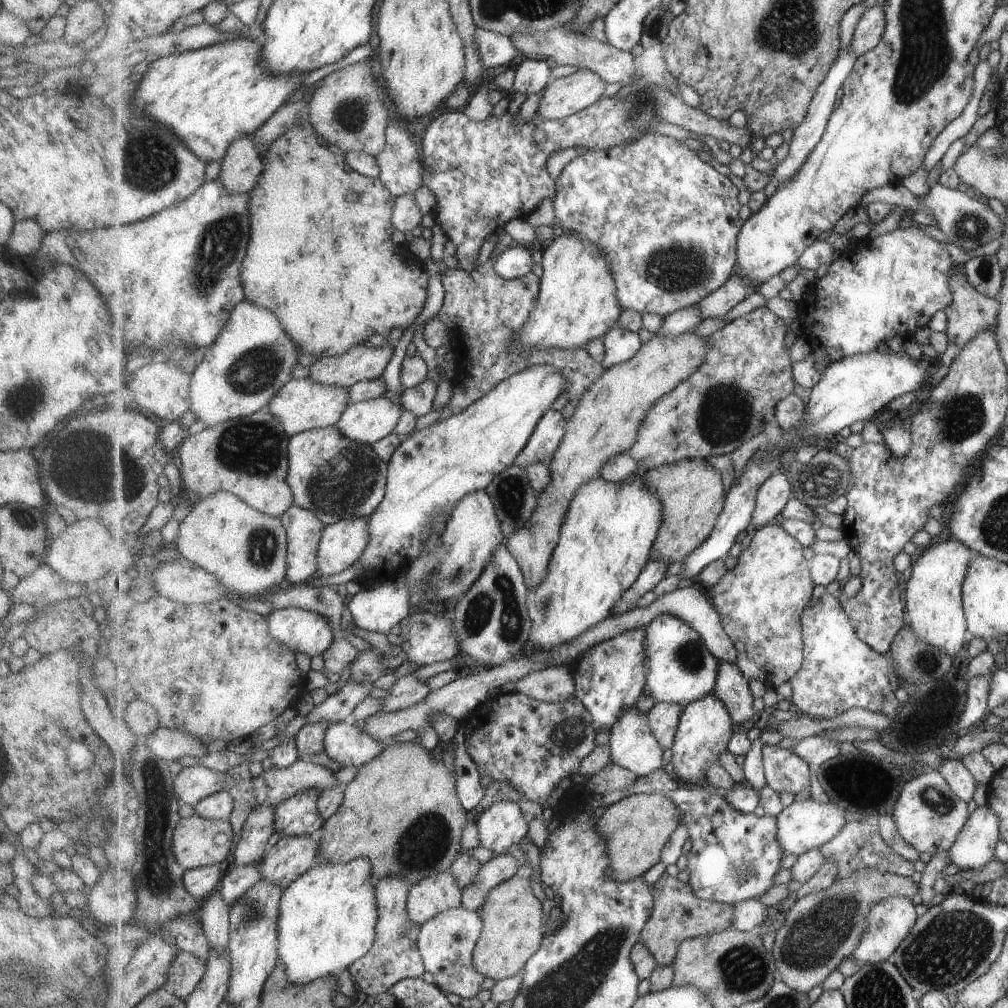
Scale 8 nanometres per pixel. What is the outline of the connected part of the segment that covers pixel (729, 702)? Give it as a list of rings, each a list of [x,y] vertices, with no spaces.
[[[720,662],[718,681],[714,690],[725,703],[734,724],[749,722],[755,712],[755,698],[751,694],[749,680],[733,663]]]

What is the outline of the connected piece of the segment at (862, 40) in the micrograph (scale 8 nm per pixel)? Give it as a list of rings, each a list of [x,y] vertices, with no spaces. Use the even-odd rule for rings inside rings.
[[[875,4],[861,15],[851,39],[858,58],[873,50],[883,38],[887,26],[884,4]]]

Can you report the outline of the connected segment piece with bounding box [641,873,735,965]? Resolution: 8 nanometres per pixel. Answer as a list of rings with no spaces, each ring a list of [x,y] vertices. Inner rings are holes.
[[[664,873],[661,878],[652,886],[654,893],[655,908],[651,918],[646,922],[642,930],[641,940],[651,949],[653,956],[659,965],[673,965],[678,956],[679,945],[687,939],[714,935],[732,928],[735,916],[735,907],[731,903],[720,903],[700,899],[689,882],[684,883],[677,877]]]

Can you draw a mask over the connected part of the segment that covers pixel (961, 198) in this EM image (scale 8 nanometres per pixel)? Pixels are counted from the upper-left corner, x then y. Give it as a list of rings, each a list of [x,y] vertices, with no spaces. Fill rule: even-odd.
[[[940,182],[935,183],[923,196],[913,194],[903,184],[887,185],[867,193],[861,206],[867,207],[869,203],[876,202],[887,203],[893,207],[907,207],[913,211],[926,210],[936,220],[938,228],[945,234],[949,242],[965,249],[987,246],[993,238],[999,240],[1004,229],[1001,218],[995,214],[995,210],[992,210],[989,204],[967,196],[962,189],[953,190],[944,187]]]

